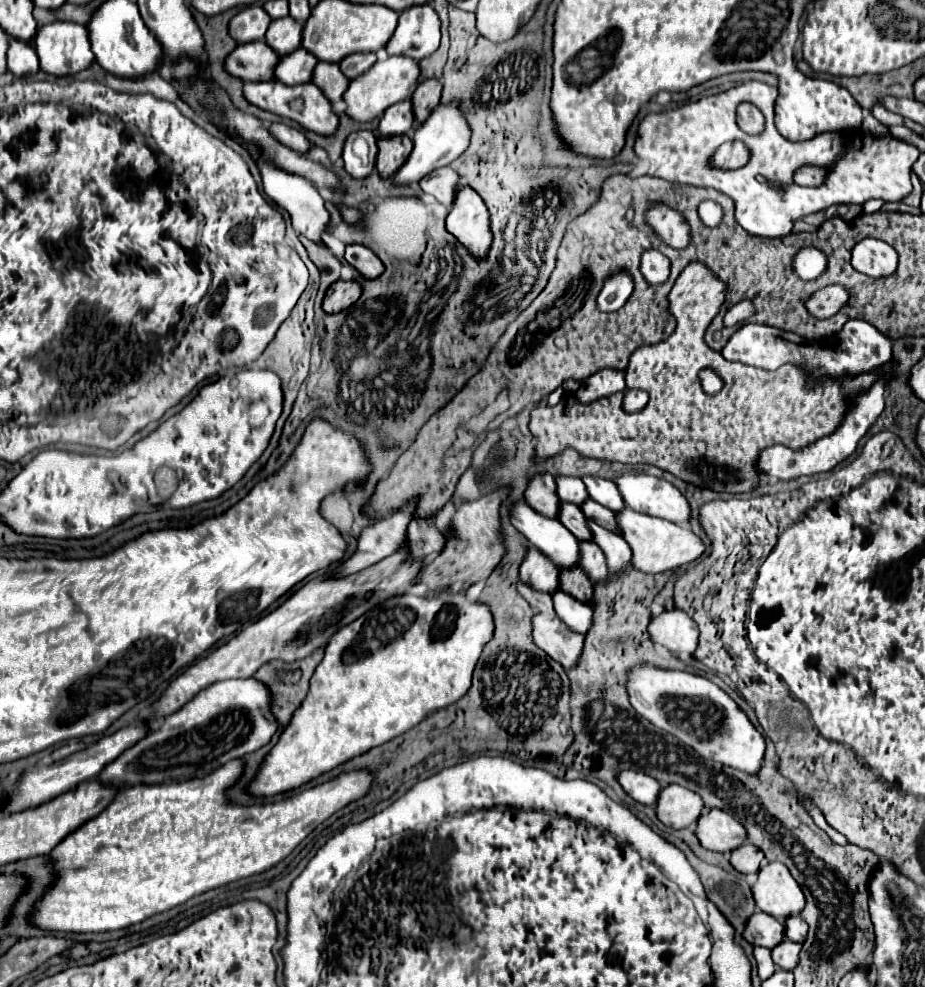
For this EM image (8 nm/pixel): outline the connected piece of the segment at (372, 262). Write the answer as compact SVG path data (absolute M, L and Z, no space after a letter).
M349 244L345 248L345 260L365 278L377 278L383 272L381 260L361 244Z

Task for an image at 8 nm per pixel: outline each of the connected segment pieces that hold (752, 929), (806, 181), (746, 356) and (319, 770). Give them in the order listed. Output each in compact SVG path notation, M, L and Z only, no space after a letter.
M757 912L753 914L753 918L749 918L743 938L753 946L775 948L785 938L785 926L777 922L777 918L769 918L769 914Z
M803 166L803 170L797 170L797 176L793 176L793 182L799 186L816 187L823 183L827 172L819 166Z
M853 320L847 322L845 328L835 334L829 340L823 342L809 342L793 332L785 332L773 326L761 326L761 324L743 324L727 342L727 346L721 350L723 358L729 362L741 362L747 366L763 368L763 370L777 370L785 362L803 364L809 368L811 376L829 376L839 378L845 372L847 374L861 374L865 370L875 370L881 366L881 362L887 362L891 358L891 340L889 336L881 334L875 326Z
M451 586L441 588L431 598L405 594L375 606L375 610L363 614L353 626L345 626L345 630L333 636L333 642L325 648L325 656L311 678L307 700L297 708L289 726L279 736L279 742L265 758L249 792L257 796L275 796L299 788L349 758L407 732L419 724L427 712L457 702L469 690L475 664L485 644L493 638L493 630L491 608L483 602L469 602L467 592L453 592Z

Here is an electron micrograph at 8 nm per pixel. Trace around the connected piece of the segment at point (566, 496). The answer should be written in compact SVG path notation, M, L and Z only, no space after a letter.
M555 478L555 482L557 482L557 496L563 502L581 506L585 500L589 500L587 488L581 478Z

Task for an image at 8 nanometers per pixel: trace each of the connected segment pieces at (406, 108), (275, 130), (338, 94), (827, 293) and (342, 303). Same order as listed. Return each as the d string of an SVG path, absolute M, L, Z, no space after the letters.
M399 102L389 106L379 122L377 128L377 138L391 138L391 136L401 136L401 134L411 134L413 130L413 110L411 102Z
M271 122L271 124L269 124L269 134L271 134L277 142L281 142L283 146L287 146L287 148L291 148L291 150L295 150L295 152L305 152L305 150L309 148L307 138L305 138L299 130L295 130L295 128L287 126L287 124Z
M319 62L317 70L313 72L313 82L323 90L323 94L329 98L329 102L335 106L337 112L345 110L343 94L349 88L351 80L341 72L339 64Z
M827 286L825 290L819 290L819 294L813 294L807 302L807 310L815 318L831 318L843 304L847 302L847 290L841 286Z
M337 280L335 284L331 284L325 292L323 298L323 310L329 314L341 312L345 308L349 308L351 304L355 304L361 296L361 284L357 280Z

